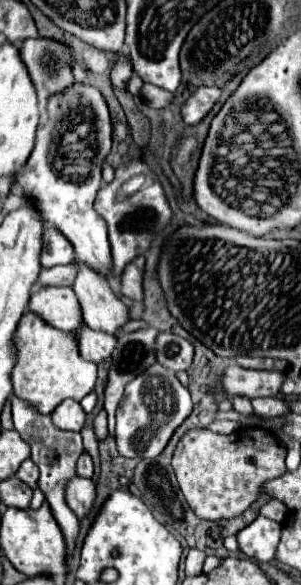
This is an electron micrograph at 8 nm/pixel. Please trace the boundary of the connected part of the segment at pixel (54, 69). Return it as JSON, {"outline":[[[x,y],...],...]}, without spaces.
{"outline":[[[28,38],[20,44],[20,58],[32,78],[40,100],[64,94],[74,86],[72,52],[66,44],[50,38]]]}

